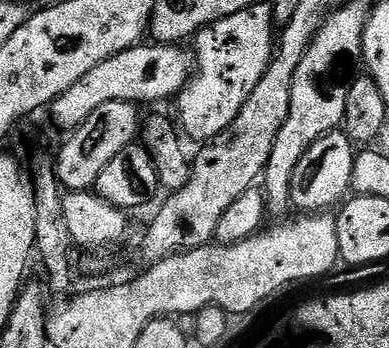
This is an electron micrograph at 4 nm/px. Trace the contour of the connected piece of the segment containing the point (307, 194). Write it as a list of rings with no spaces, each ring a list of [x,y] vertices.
[[[344,131],[328,132],[316,140],[295,168],[291,184],[292,207],[305,214],[325,214],[336,209],[350,195],[354,159],[355,144]]]

